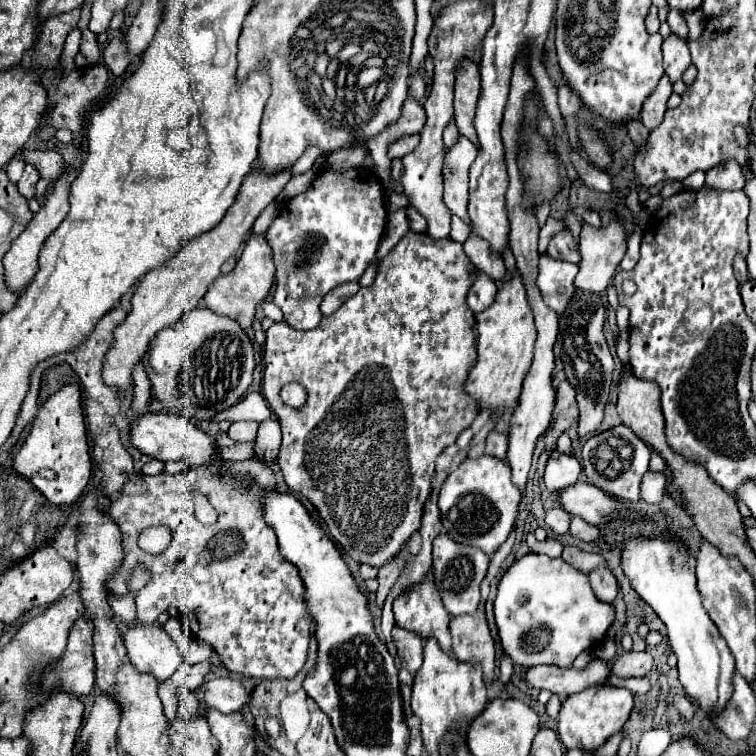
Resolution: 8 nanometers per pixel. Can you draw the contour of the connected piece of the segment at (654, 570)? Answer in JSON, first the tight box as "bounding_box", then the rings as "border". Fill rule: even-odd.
{"bounding_box":[621,538,735,720],"border":[[[629,538],[623,544],[621,566],[637,594],[665,622],[671,652],[679,660],[679,682],[685,694],[693,704],[699,706],[701,712],[705,712],[709,720],[713,720],[727,708],[733,696],[735,662],[719,630],[703,610],[701,594],[695,582],[695,560],[691,552],[677,540]]]}

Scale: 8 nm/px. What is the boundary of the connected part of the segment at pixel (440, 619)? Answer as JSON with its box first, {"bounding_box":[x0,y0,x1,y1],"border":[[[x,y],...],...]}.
{"bounding_box":[393,572,451,654],"border":[[[431,572],[419,586],[415,586],[411,592],[399,596],[393,602],[393,614],[399,628],[415,632],[417,636],[421,636],[421,640],[435,638],[441,650],[445,654],[451,654],[451,634],[449,634],[451,616],[443,608]]]}

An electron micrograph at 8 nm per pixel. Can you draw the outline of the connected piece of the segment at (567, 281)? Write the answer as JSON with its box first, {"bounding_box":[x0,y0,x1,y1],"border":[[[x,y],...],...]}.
{"bounding_box":[537,256,579,314],"border":[[[541,256],[537,286],[541,290],[543,302],[557,314],[565,312],[565,308],[569,306],[569,302],[575,294],[573,280],[575,280],[577,272],[579,272],[577,264],[559,262],[549,256]]]}

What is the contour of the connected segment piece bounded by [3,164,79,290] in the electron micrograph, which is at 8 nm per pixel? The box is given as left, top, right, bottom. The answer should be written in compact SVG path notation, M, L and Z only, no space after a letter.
M73 164L71 170L69 170L57 184L53 184L53 188L51 188L51 192L47 194L41 210L33 216L31 224L23 230L23 234L13 242L13 246L11 246L9 252L5 254L5 258L3 258L3 262L5 262L5 278L7 278L7 286L9 286L11 290L21 290L21 288L23 288L25 284L29 284L29 282L33 280L33 276L37 274L37 270L39 270L39 252L41 252L45 240L57 230L57 226L59 226L59 224L65 220L65 216L67 216L67 210L69 210L69 186L71 186L73 178L77 176L77 172L79 172L79 166Z

